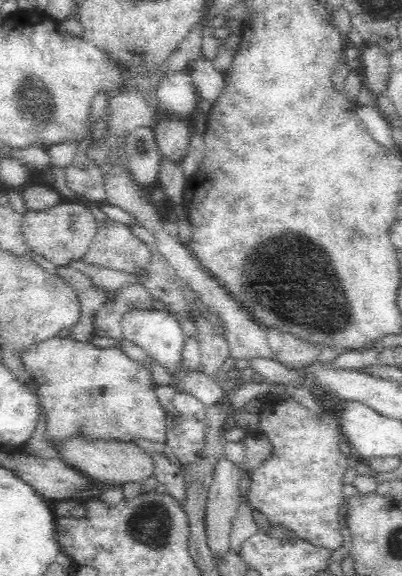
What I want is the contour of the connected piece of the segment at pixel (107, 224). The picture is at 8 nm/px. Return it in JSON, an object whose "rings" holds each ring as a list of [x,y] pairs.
{"rings":[[[103,220],[97,226],[99,230],[87,256],[83,258],[85,262],[129,274],[133,274],[137,266],[147,264],[151,246],[137,238],[131,226],[115,220]]]}

